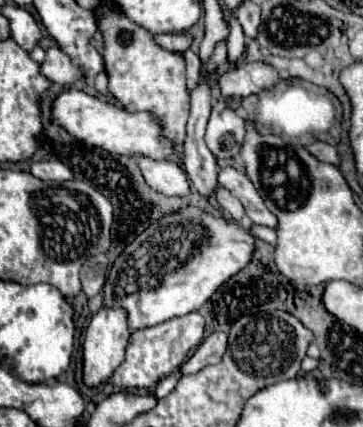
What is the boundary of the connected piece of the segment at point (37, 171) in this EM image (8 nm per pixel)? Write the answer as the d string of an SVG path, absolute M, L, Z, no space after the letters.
M41 160L41 162L31 162L31 174L39 180L57 180L57 182L63 182L63 180L71 180L71 172L65 164L57 162L57 160Z

